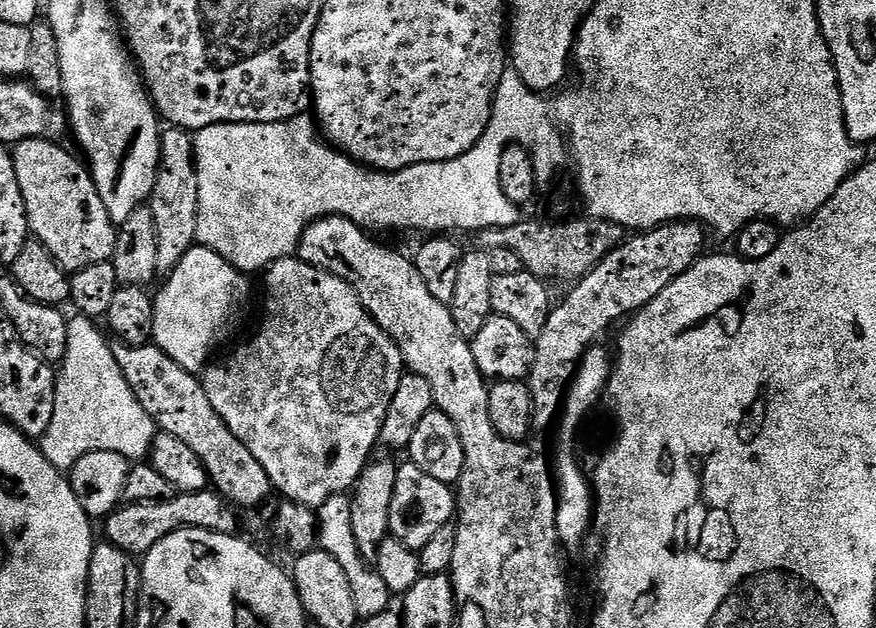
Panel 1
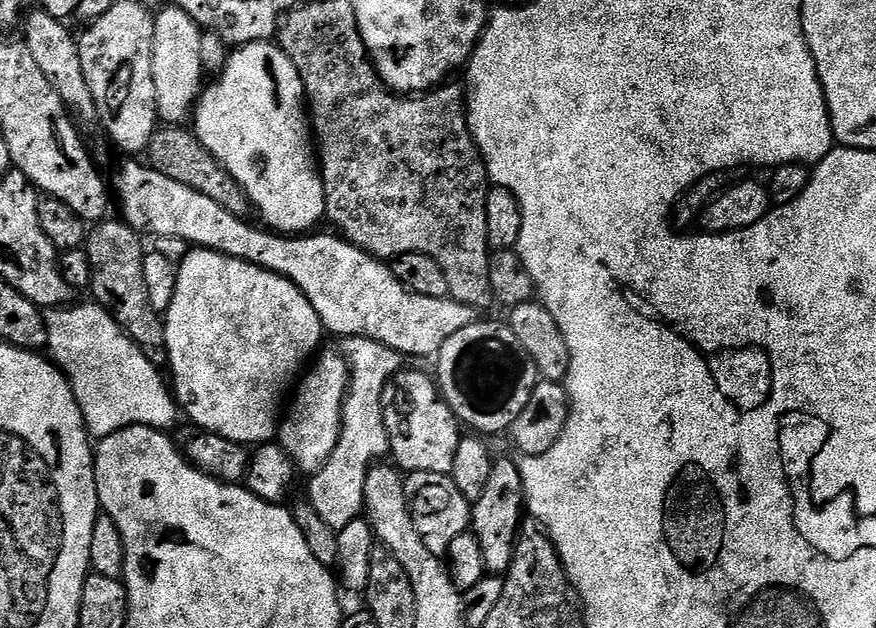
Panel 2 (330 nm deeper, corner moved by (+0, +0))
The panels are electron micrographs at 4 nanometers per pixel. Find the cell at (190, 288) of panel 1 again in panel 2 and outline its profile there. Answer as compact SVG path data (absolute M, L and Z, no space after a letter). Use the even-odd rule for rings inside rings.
M193 247L192 252L184 261L179 261L177 276L177 286L174 290L173 300L169 304L164 320L164 344L168 347L168 364L172 367L172 380L170 376L170 388L174 393L174 399L179 411L189 416L191 423L202 430L210 430L210 434L218 434L235 444L245 446L259 446L267 444L277 435L278 417L281 415L280 403L284 400L284 395L288 392L288 387L293 387L292 379L296 376L296 371L307 362L312 356L312 351L320 344L320 339L326 336L326 329L323 322L318 318L314 306L284 276L277 272L268 272L265 268L259 268L253 264L248 264L245 260L235 260L229 256L224 256L220 252L212 252L208 248Z

